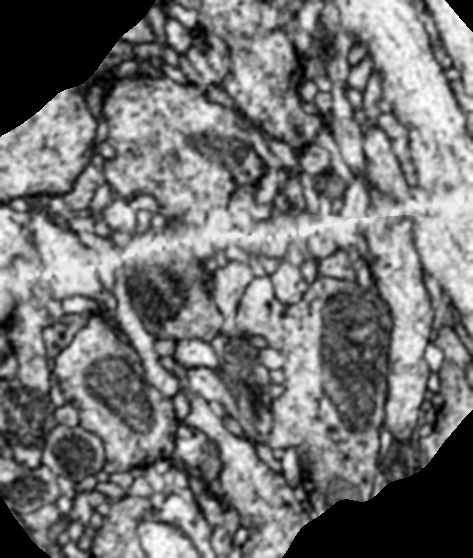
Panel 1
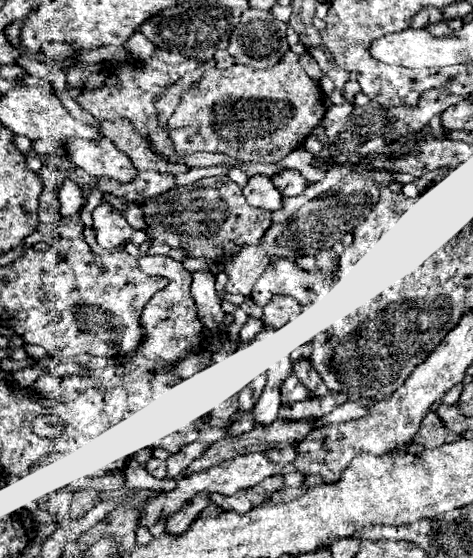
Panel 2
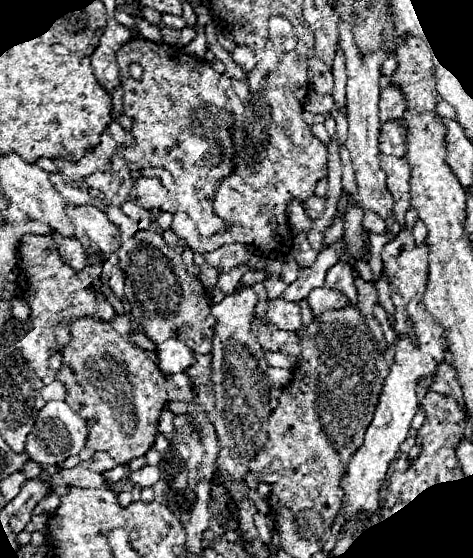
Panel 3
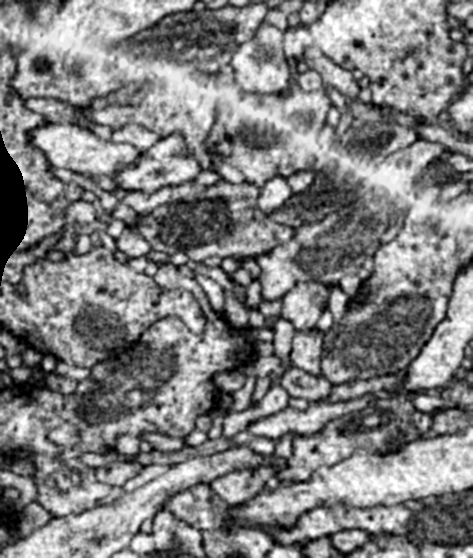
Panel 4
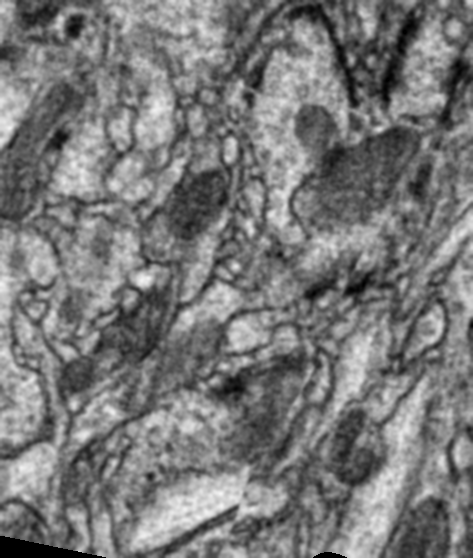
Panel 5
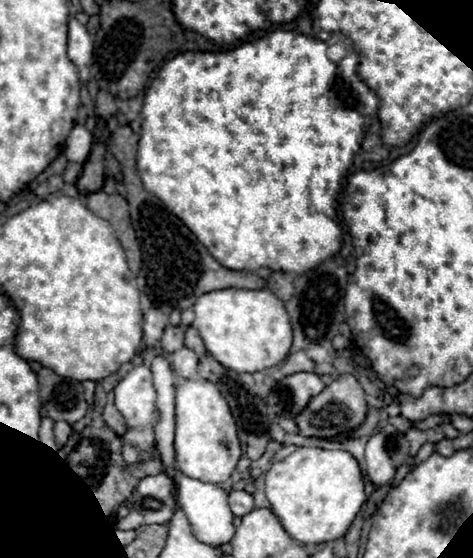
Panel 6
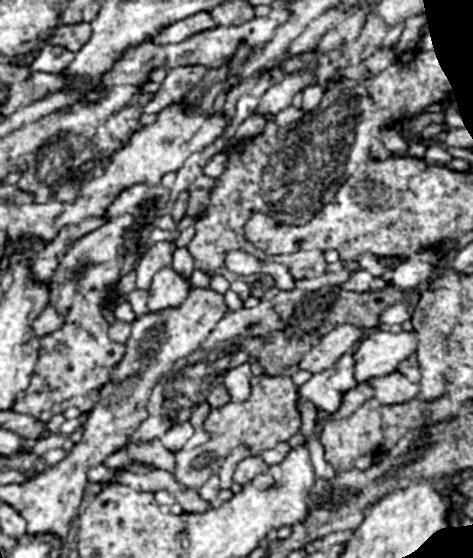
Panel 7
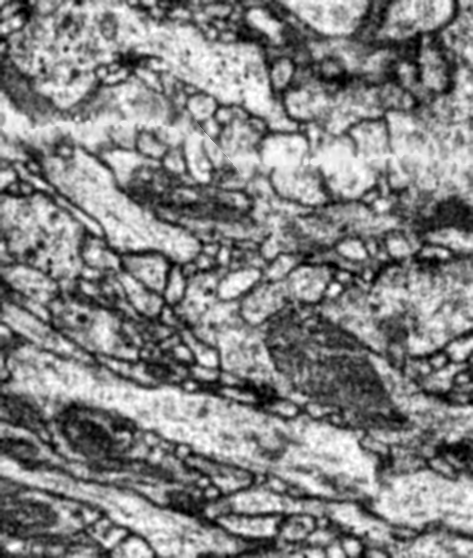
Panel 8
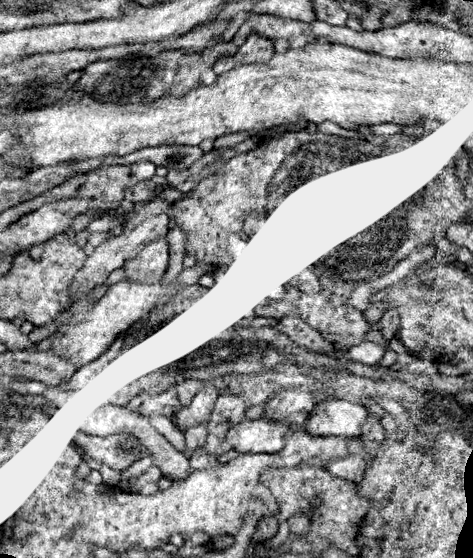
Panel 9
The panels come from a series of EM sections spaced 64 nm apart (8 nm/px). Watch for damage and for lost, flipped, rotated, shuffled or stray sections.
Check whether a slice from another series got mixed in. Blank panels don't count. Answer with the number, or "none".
6

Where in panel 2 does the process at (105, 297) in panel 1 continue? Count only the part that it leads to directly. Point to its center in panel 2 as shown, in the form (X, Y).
(124, 135)

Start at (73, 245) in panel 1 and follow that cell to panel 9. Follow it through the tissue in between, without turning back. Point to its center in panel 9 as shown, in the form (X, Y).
(249, 436)

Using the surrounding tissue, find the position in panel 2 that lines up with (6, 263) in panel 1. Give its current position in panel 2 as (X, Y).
(58, 101)

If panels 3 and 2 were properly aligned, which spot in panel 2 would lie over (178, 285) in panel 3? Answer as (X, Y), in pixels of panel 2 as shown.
(201, 230)

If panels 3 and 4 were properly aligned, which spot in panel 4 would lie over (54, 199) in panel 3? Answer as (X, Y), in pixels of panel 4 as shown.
(84, 156)

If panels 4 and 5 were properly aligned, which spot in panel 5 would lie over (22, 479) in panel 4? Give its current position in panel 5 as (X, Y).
(467, 113)

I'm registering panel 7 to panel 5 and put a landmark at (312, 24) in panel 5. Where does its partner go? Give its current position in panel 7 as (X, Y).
(472, 189)

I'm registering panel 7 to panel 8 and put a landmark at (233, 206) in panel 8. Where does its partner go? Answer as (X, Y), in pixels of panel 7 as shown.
(264, 337)

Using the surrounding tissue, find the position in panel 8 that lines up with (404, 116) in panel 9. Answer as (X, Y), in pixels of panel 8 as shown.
(386, 464)

